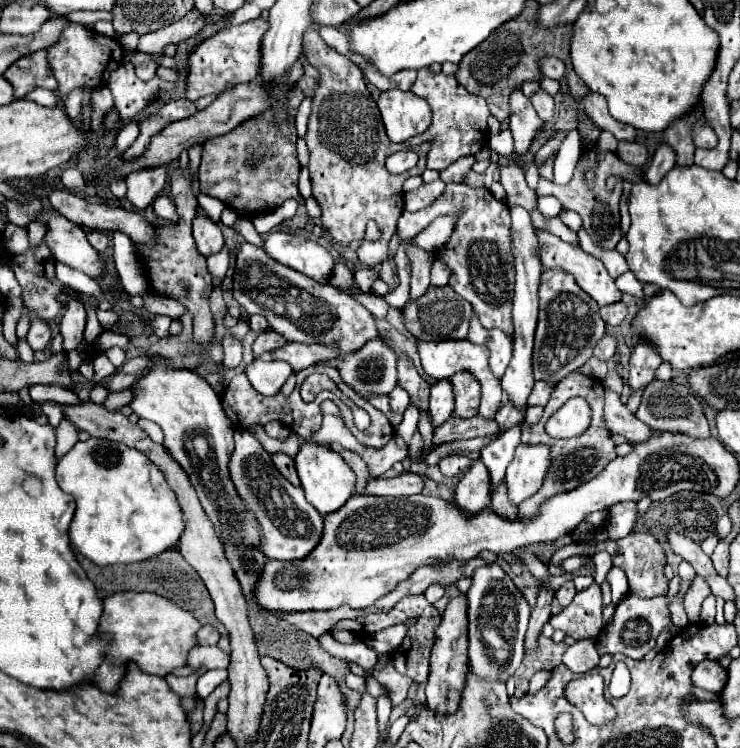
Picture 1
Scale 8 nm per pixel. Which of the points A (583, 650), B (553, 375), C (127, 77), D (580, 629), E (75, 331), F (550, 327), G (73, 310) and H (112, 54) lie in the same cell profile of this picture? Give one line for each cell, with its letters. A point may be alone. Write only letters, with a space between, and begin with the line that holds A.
A
B F
C
D
E G
H

